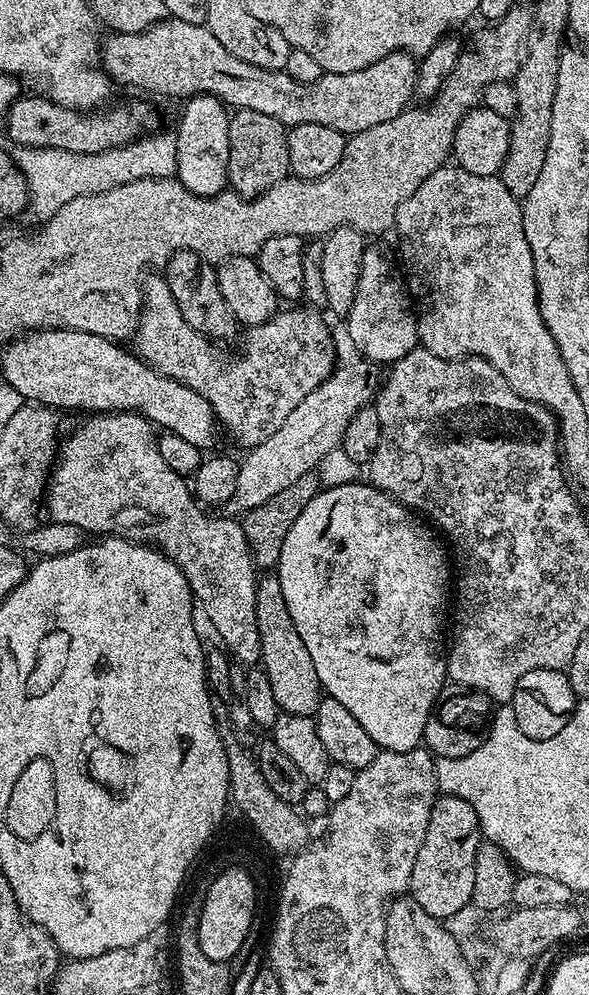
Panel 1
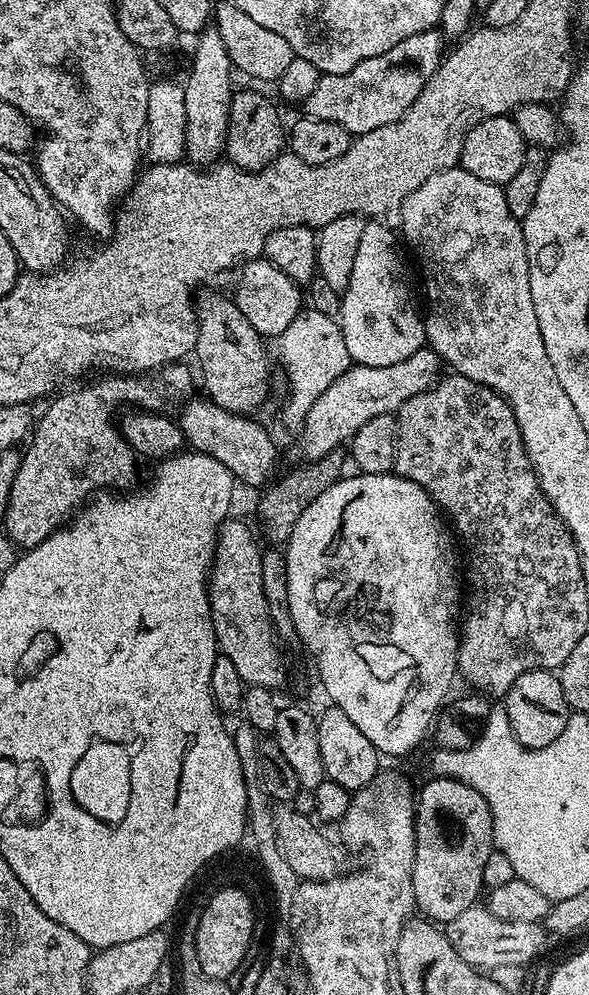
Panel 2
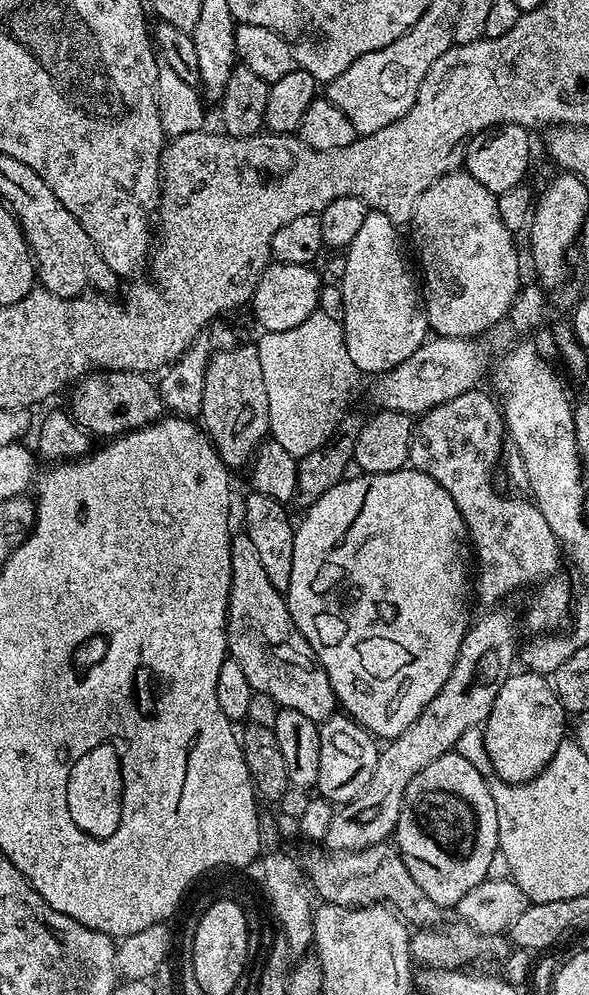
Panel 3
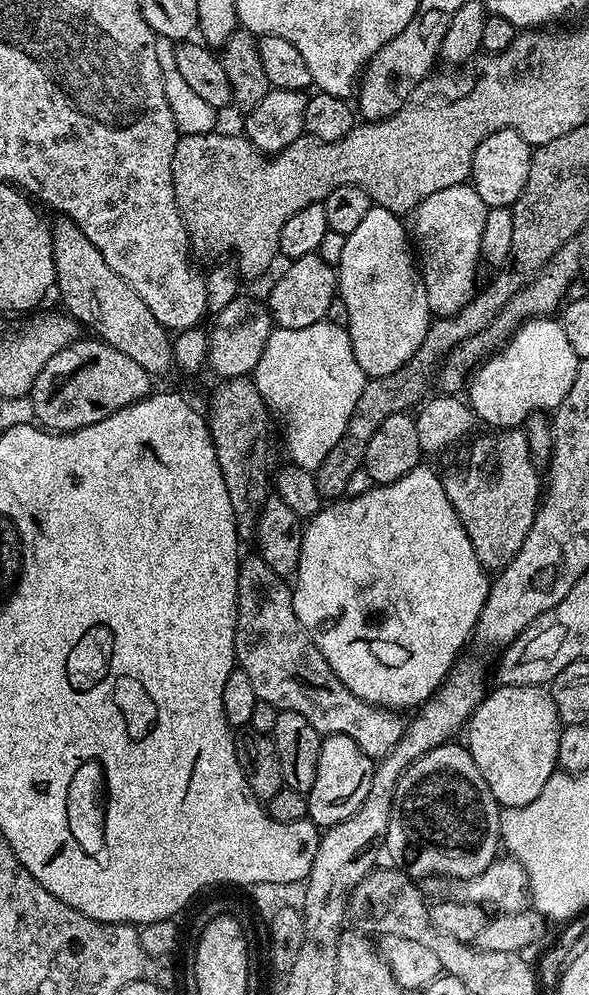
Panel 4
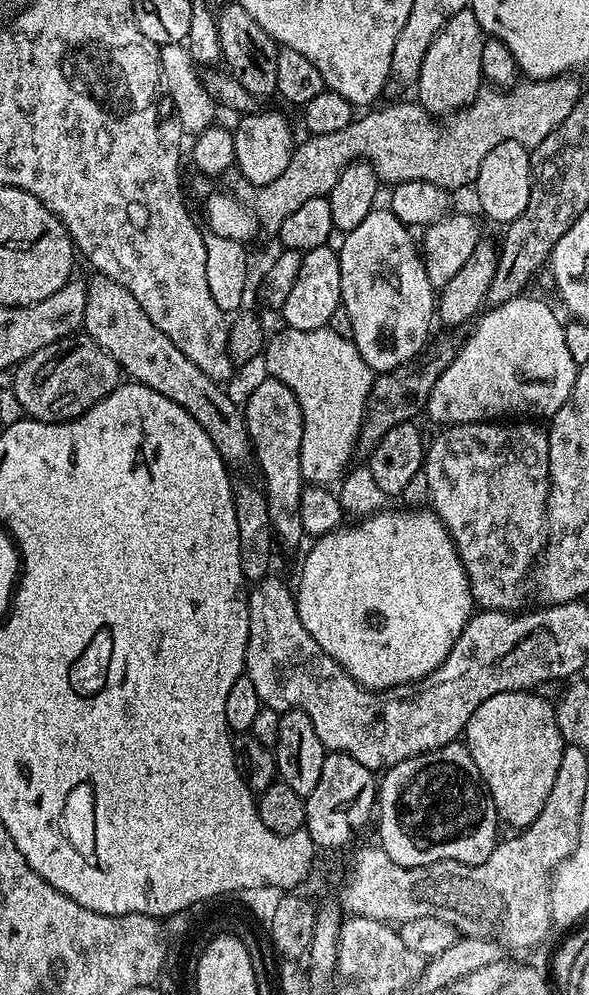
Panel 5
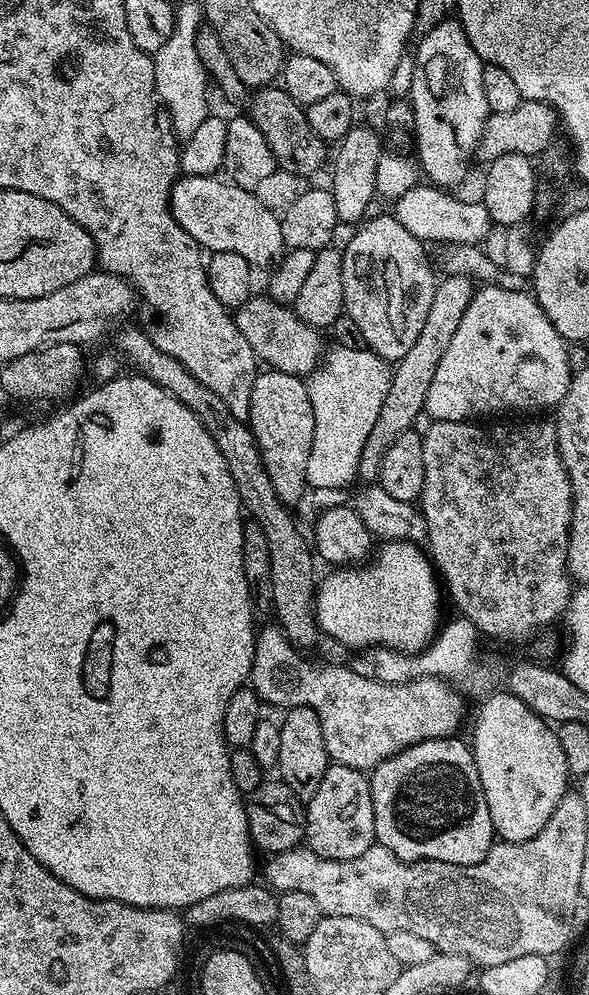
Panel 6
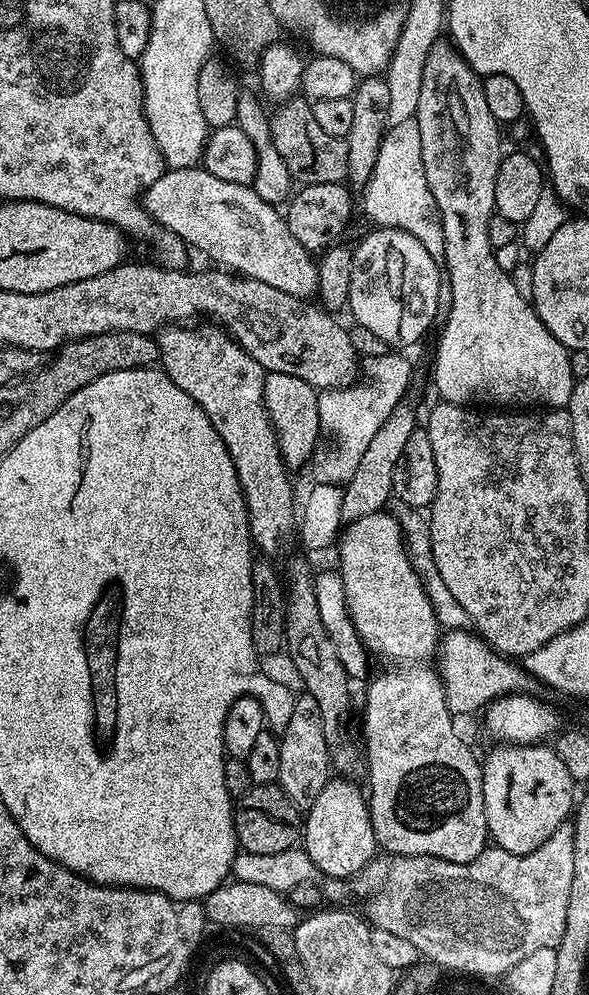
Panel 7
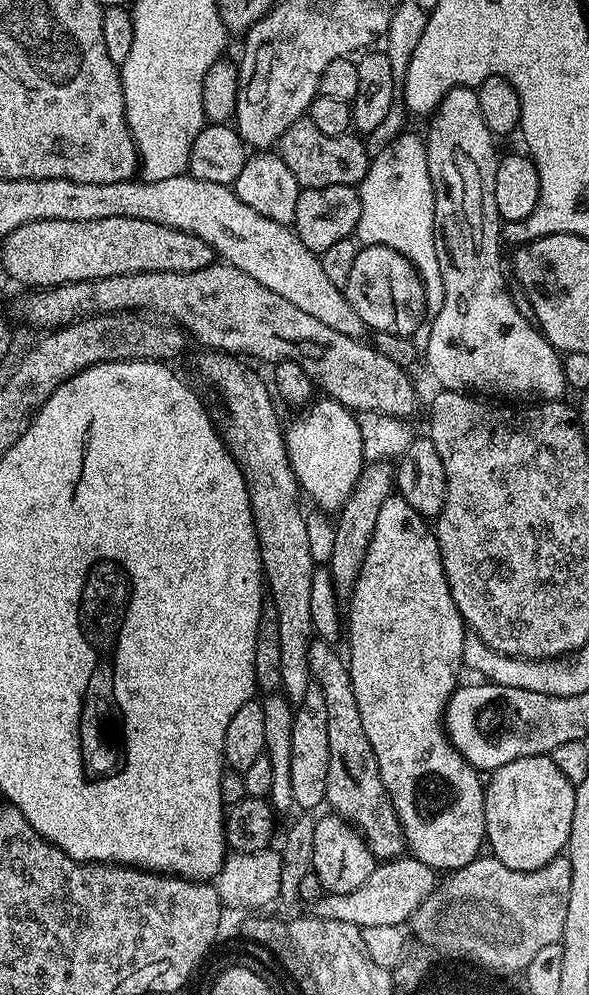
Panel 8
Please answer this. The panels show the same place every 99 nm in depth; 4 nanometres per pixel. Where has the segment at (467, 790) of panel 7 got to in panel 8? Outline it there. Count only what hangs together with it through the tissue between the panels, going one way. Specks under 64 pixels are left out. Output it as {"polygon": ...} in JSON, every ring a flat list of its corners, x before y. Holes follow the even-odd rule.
{"polygon":[[399,494,390,495,386,502,382,502,362,570,347,604,346,663,350,682,354,682,354,698,358,698,358,714,362,714,362,730,366,730,370,746,374,746,382,786,402,826,407,851,437,873,457,872,462,866,474,862,486,844,485,785,481,773,464,761,460,751,448,741,448,733,444,730,444,711,458,687,456,671,462,668,466,625,458,606,454,606,446,582,435,531,426,517,418,514,418,510,414,510,414,506]]}

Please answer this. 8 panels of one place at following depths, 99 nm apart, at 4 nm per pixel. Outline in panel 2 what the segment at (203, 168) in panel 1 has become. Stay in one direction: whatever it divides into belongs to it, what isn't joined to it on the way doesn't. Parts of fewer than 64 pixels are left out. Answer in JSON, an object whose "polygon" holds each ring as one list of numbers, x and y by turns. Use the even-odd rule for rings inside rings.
{"polygon":[[209,26,195,37,196,49,192,52,192,65,188,68,188,80,183,81,186,94,186,146,187,159,197,166,212,166,225,155,224,143,230,126,230,102,234,85,234,69,226,45]]}

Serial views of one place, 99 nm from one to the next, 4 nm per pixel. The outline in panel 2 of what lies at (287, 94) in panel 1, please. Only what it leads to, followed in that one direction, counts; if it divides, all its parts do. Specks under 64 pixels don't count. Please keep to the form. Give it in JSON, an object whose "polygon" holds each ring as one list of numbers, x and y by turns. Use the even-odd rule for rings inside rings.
{"polygon":[[439,31,419,32,398,42,398,46,386,50,386,54,378,54,378,58,358,62,358,66,346,74,321,75,318,86,314,86,310,98,303,102,303,115,338,122,338,126,342,126,354,138,370,134,370,130,378,130,378,126,398,122,398,118,410,110,414,98,422,94,422,86,430,82,440,67,443,43,445,41]]}

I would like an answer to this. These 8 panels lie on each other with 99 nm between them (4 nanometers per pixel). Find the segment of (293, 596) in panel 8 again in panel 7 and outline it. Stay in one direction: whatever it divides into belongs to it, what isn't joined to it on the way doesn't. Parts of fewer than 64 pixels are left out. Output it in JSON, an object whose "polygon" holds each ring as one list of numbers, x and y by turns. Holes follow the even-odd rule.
{"polygon":[[165,326,159,329,158,343,160,346,159,363,162,371,168,375,210,418,214,430,222,438,230,458,234,462,234,470,240,479,240,491,244,494,244,504,248,508,248,534,252,537,253,545,260,548,265,557,276,558,284,548,288,539,293,539,294,529,298,524,298,504,292,501,292,480,290,469,284,464,282,454,278,450,276,435,272,429,270,418,264,405,265,370,258,361,250,358,246,350,237,340,233,340,223,328,196,328,200,326]]}

